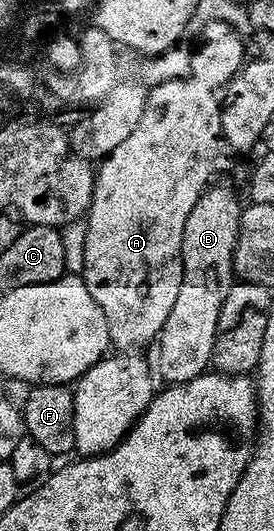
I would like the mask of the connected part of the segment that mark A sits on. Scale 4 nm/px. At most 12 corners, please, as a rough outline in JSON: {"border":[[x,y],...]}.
{"border":[[200,30],[100,160],[83,278],[113,352],[72,388],[75,451],[153,400],[141,350],[183,285],[183,225],[233,163],[238,30]]}

